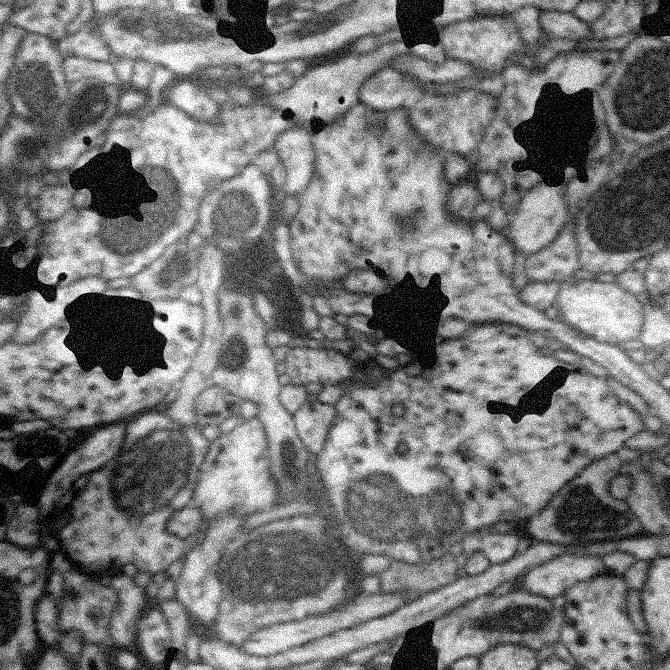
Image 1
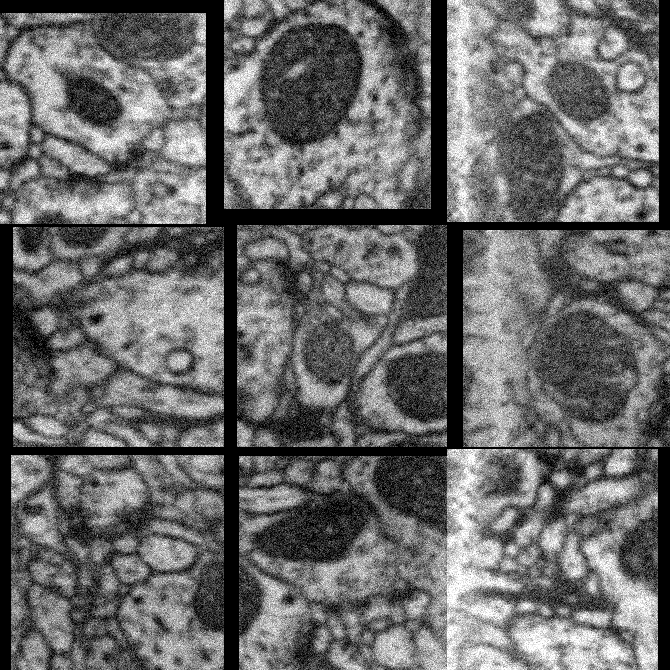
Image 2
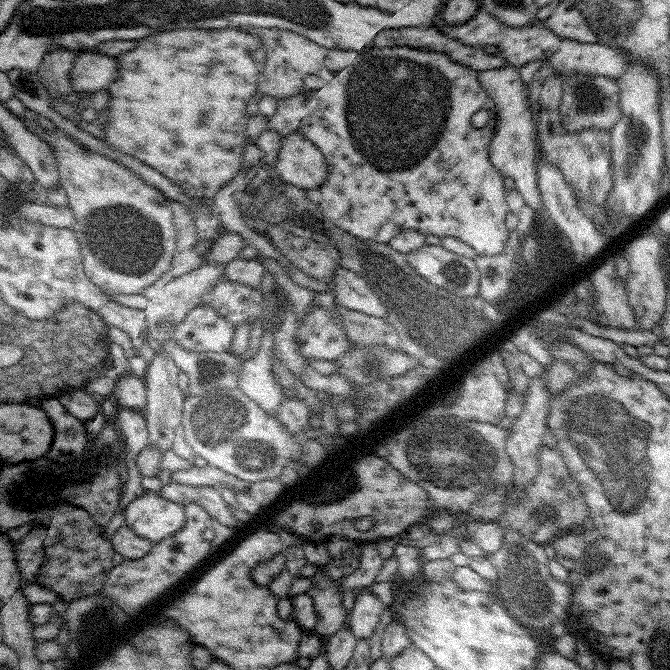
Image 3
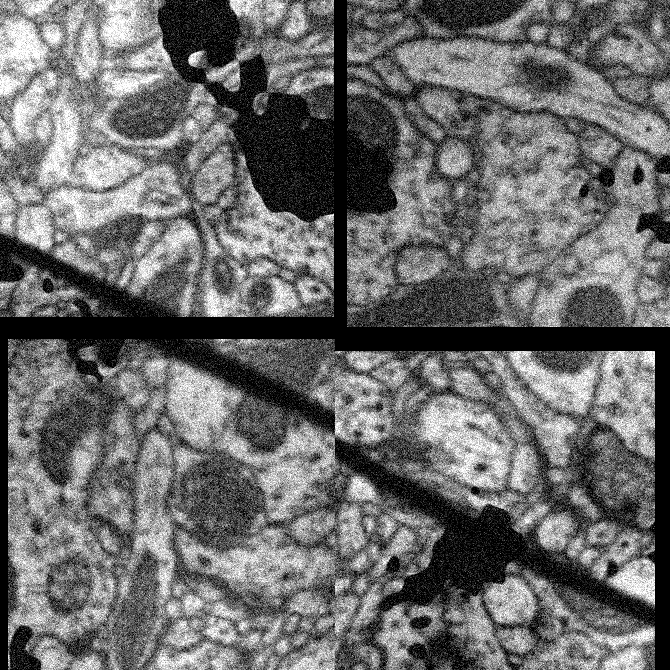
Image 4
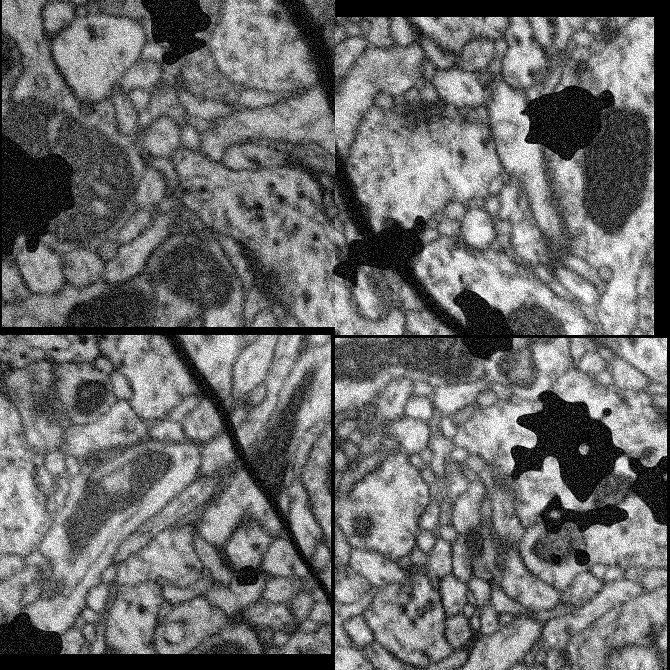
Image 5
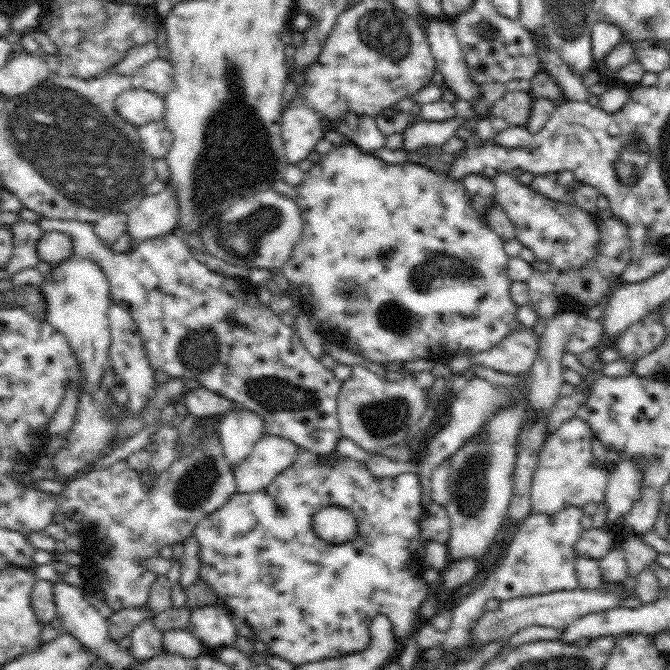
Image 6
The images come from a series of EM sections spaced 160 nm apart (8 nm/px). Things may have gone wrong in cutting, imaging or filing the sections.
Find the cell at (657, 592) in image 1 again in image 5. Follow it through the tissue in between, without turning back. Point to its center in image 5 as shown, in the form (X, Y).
(93, 52)

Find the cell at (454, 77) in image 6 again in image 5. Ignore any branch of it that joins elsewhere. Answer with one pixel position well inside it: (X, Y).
(379, 572)

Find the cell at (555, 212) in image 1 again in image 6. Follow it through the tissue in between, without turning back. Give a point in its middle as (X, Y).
(271, 456)

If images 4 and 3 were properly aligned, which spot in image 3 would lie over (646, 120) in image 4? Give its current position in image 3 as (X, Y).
(50, 19)

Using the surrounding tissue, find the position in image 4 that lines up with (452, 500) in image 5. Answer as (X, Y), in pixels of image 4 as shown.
(311, 587)

